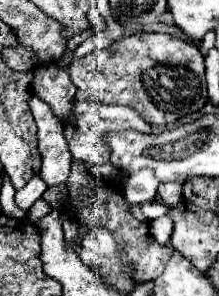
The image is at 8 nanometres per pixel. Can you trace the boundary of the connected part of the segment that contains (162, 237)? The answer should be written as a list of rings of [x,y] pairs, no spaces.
[[[160,217],[156,221],[152,221],[150,225],[150,233],[158,243],[168,243],[168,237],[172,235],[172,221],[168,221],[166,217]]]

